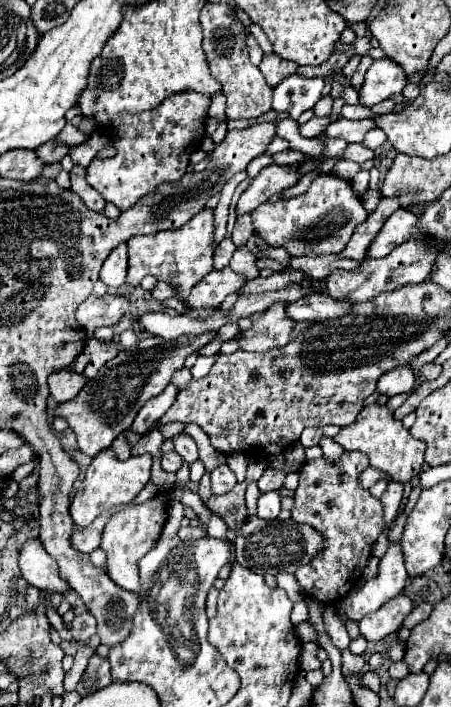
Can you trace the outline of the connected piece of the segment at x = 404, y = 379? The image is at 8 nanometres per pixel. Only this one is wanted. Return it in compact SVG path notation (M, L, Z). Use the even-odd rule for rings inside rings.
M398 367L390 373L384 373L376 385L378 395L398 395L398 393L408 393L414 387L414 373L410 367Z

